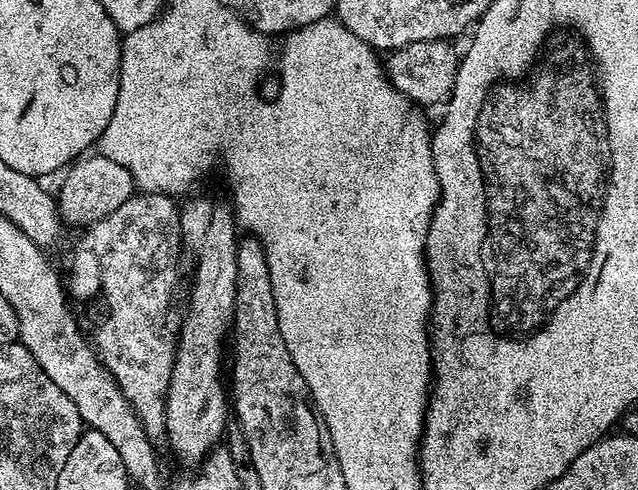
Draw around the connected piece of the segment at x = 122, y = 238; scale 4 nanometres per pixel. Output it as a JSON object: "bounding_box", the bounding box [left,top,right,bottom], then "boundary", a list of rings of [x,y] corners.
{"bounding_box":[66,192,181,435],"boundary":[[[137,192],[130,199],[126,199],[126,203],[122,203],[122,207],[118,207],[118,211],[110,211],[110,215],[106,215],[100,221],[95,221],[93,225],[87,226],[81,232],[84,234],[81,235],[80,242],[77,243],[76,250],[72,253],[72,262],[68,265],[68,277],[66,273],[66,289],[73,298],[81,297],[82,300],[88,301],[91,297],[96,297],[100,293],[101,299],[104,300],[104,309],[108,314],[105,315],[104,322],[96,329],[96,341],[94,337],[96,356],[103,363],[104,370],[115,379],[122,395],[132,404],[132,409],[138,415],[142,427],[150,435],[164,433],[164,400],[168,394],[170,375],[176,362],[176,342],[171,336],[168,338],[164,324],[168,321],[168,304],[172,301],[172,287],[176,283],[176,257],[178,258],[181,254],[180,208],[181,206],[166,193]]]}

